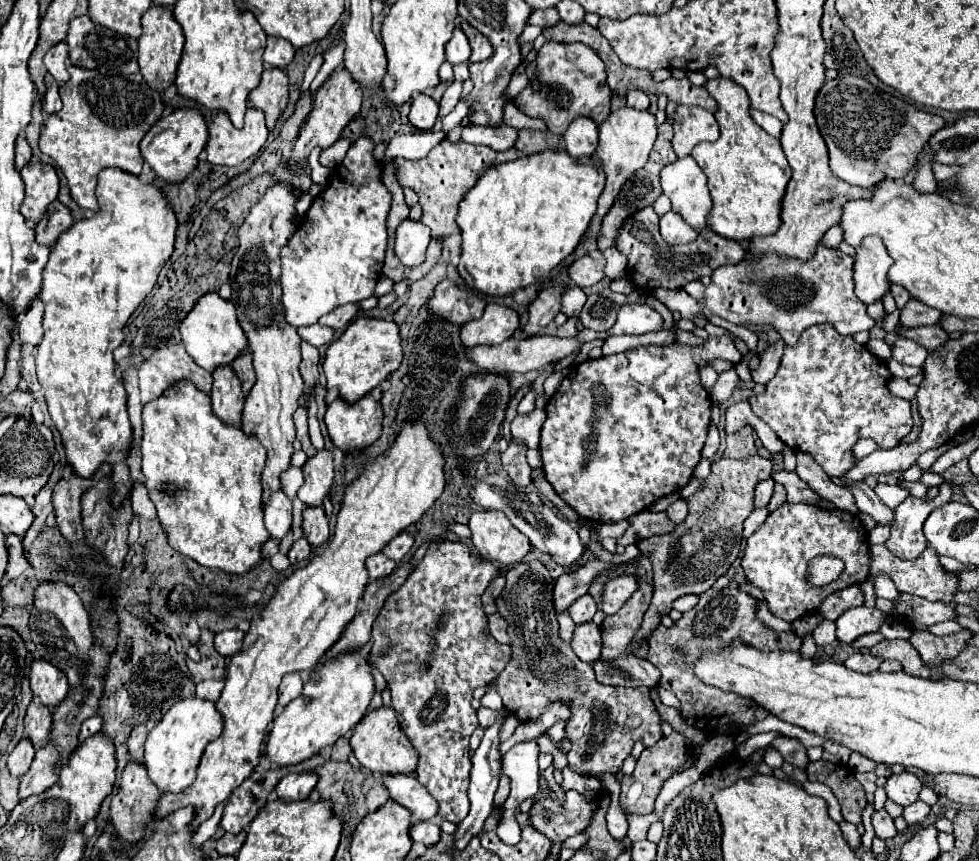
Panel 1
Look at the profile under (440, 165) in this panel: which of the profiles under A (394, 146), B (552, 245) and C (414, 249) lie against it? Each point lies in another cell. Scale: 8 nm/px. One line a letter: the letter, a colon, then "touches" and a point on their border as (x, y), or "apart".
A: touches (422, 156)
B: touches (473, 186)
C: touches (426, 227)

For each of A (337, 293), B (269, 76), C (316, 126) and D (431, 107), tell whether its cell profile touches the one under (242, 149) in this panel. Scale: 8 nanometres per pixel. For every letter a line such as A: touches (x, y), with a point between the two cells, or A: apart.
A: apart
B: touches (263, 116)
C: apart
D: apart

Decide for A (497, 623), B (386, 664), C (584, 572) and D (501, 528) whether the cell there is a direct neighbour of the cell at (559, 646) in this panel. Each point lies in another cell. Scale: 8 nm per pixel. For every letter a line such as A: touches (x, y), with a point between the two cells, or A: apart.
A: touches (506, 625)
B: touches (508, 662)
C: touches (552, 599)
D: touches (513, 565)

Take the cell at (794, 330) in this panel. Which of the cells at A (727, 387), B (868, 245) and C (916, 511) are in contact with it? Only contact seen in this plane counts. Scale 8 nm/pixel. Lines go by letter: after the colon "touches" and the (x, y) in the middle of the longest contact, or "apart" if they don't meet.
A: apart
B: touches (854, 284)
C: apart

